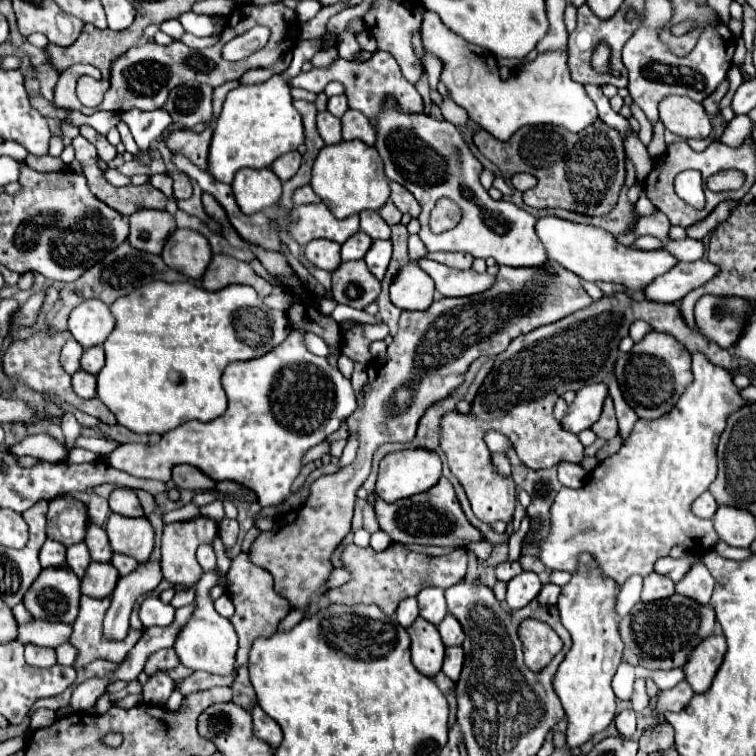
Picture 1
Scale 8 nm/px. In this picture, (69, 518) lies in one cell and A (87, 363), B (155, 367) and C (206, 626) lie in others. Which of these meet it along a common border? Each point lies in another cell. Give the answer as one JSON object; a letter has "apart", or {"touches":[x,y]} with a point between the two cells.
{"A":"apart","B":"apart","C":"apart"}

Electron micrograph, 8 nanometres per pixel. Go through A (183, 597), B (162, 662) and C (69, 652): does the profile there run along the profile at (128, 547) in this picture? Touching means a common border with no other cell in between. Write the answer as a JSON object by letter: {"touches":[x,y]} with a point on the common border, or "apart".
{"A":"apart","B":"apart","C":"apart"}

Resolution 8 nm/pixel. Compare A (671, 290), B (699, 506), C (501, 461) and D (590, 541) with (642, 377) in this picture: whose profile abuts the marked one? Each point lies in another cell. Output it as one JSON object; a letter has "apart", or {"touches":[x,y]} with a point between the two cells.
{"A":"apart","B":"apart","C":"apart","D":{"touches":[678,397]}}

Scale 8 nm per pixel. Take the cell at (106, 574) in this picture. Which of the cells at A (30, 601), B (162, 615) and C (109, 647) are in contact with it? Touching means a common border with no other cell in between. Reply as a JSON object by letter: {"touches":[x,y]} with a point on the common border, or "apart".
{"A":{"touches":[79,586]},"B":"apart","C":{"touches":[96,598]}}

